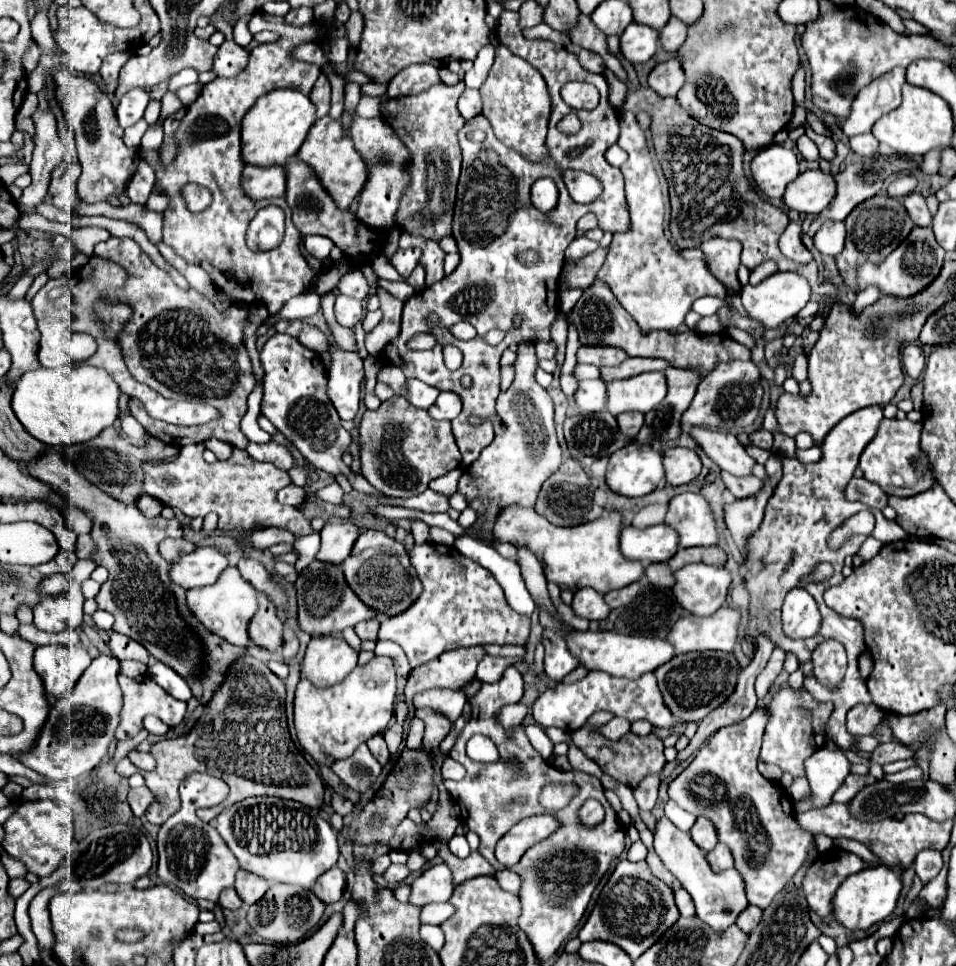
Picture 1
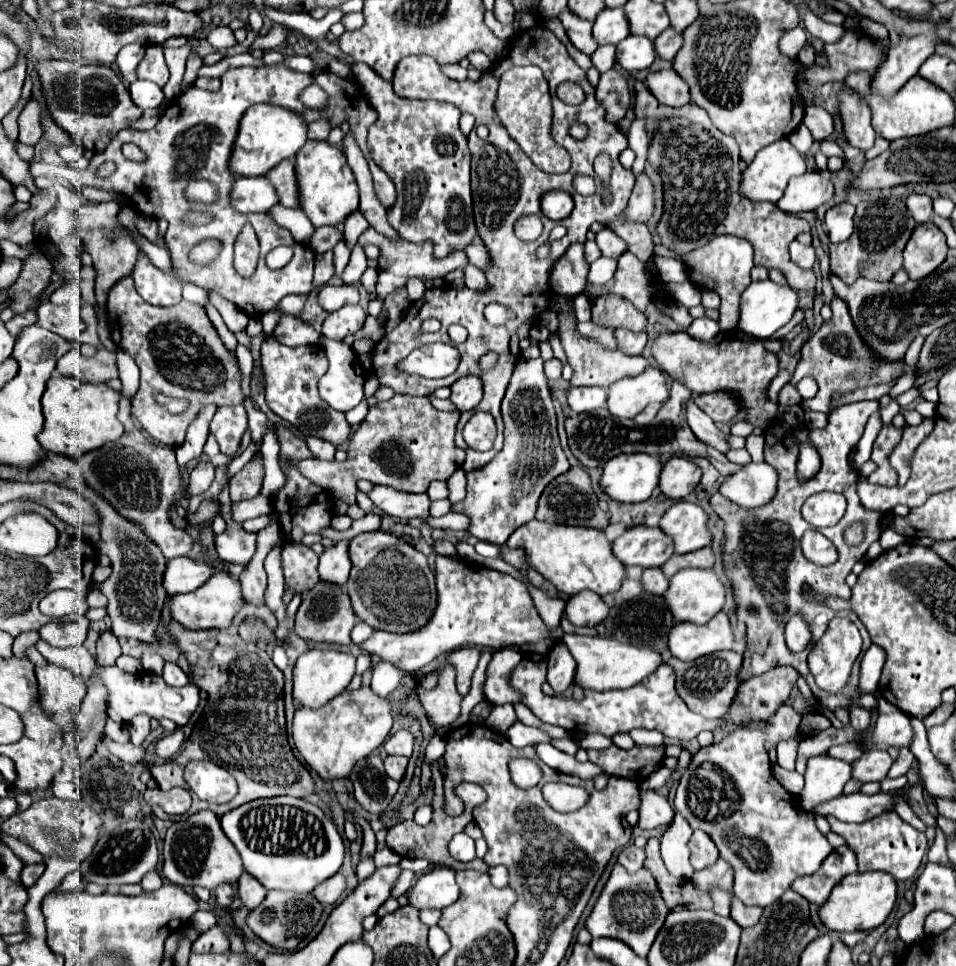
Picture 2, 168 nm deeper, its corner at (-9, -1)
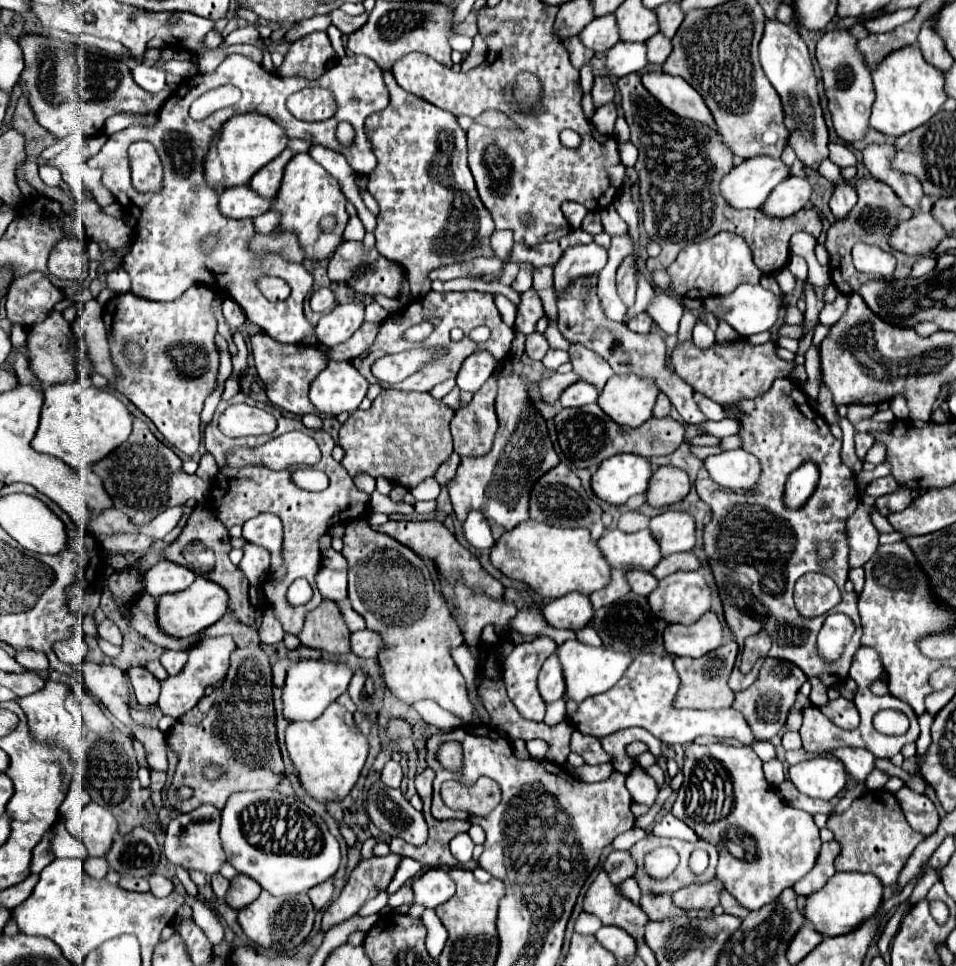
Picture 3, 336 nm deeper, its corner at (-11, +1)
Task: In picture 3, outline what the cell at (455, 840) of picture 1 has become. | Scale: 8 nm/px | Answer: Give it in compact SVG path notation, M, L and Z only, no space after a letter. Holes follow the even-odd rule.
M458 834L458 836L452 838L452 842L450 842L450 850L452 850L452 856L454 856L460 864L466 864L466 862L472 860L474 842L470 840L468 834Z

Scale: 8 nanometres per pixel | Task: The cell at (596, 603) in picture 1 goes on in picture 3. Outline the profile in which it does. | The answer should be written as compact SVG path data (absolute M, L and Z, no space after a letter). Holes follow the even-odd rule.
M570 592L562 598L552 600L544 606L542 614L546 622L554 628L568 628L568 630L580 630L584 628L592 618L592 604L588 602L588 596Z

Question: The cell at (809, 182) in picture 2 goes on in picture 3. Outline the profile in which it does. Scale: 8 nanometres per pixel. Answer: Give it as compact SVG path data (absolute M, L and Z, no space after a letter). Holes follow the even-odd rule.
M788 176L780 186L772 190L772 194L762 204L762 212L772 218L786 218L796 214L810 200L812 186L806 178Z

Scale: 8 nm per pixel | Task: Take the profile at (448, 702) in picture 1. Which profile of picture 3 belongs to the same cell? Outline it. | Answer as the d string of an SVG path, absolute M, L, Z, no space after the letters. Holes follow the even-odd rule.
M356 520L346 526L342 556L348 560L348 598L352 602L352 608L366 620L366 628L378 632L382 638L382 650L378 654L378 662L384 670L384 680L390 692L396 698L404 700L406 704L414 704L424 698L436 700L444 710L464 720L464 724L478 724L480 716L476 714L474 706L468 700L464 676L460 674L458 666L450 656L450 648L462 644L464 640L444 598L434 590L434 582L424 560L418 558L412 550L408 550L400 542L388 538L382 532L372 530L366 520ZM374 554L382 556L384 560L374 562L372 560Z

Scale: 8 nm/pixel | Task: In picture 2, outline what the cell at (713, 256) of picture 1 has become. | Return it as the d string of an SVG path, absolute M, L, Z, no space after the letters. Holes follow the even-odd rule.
M718 236L710 240L706 246L684 254L684 264L688 266L690 280L706 290L714 290L720 298L720 328L730 330L736 326L740 316L740 298L742 292L750 286L750 270L752 270L752 244L748 240L736 236Z

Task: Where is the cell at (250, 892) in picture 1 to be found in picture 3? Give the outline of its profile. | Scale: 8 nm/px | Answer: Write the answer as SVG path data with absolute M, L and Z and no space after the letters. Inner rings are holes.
M238 874L230 880L230 888L228 888L224 900L230 908L240 910L240 908L252 904L252 900L258 898L260 892L262 892L262 888L258 882L254 882L252 878L248 878L244 874Z

